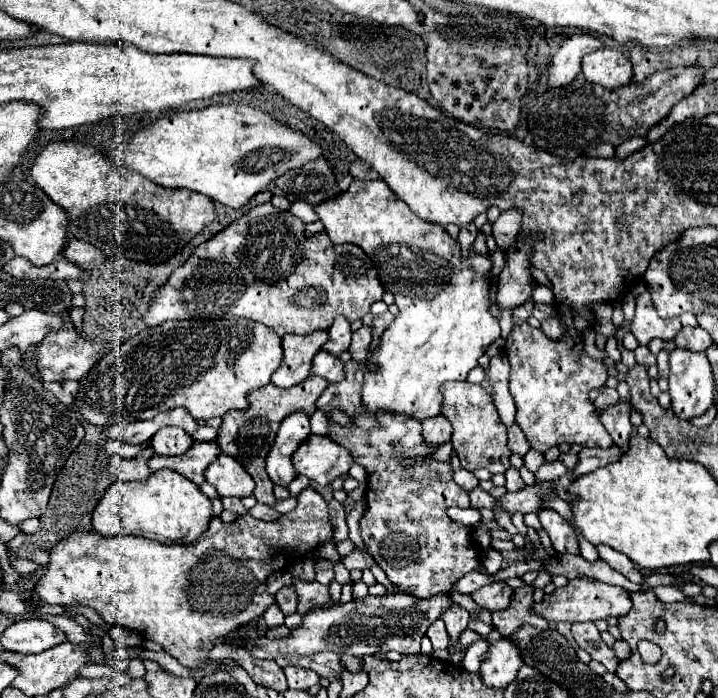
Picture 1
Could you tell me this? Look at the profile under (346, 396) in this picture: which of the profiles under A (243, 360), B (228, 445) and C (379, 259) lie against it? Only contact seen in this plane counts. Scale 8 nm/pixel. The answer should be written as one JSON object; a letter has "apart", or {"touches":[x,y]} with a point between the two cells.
{"A":"apart","B":{"touches":[319,396]},"C":{"touches":[362,384]}}

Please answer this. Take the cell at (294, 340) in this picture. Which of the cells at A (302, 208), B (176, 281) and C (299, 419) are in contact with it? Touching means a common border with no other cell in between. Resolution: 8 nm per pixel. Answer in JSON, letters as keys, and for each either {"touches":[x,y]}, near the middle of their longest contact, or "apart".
{"A":"apart","B":{"touches":[304,334]},"C":"apart"}

